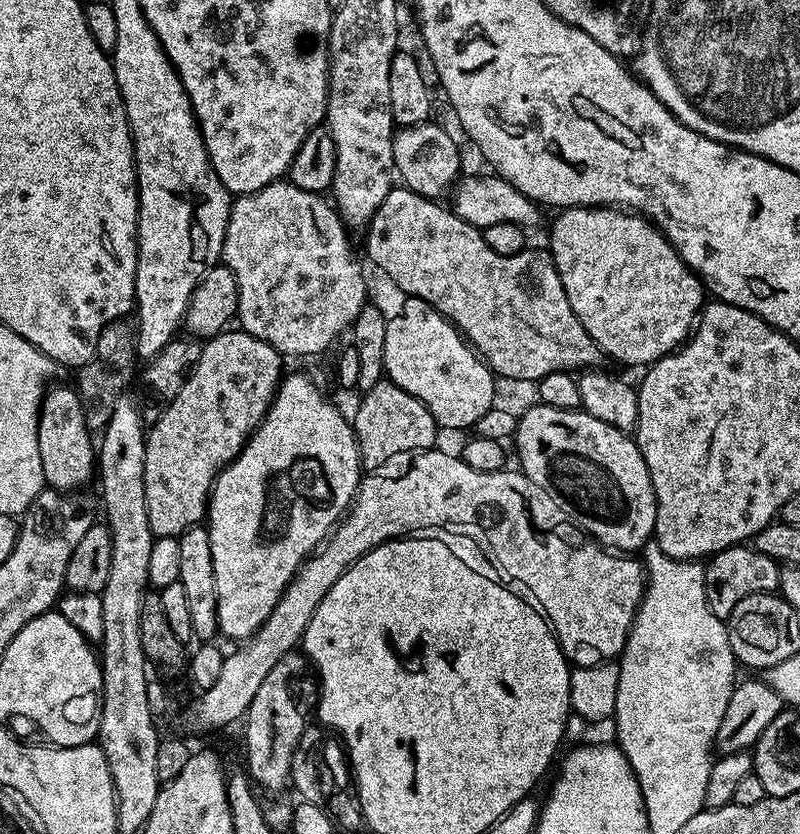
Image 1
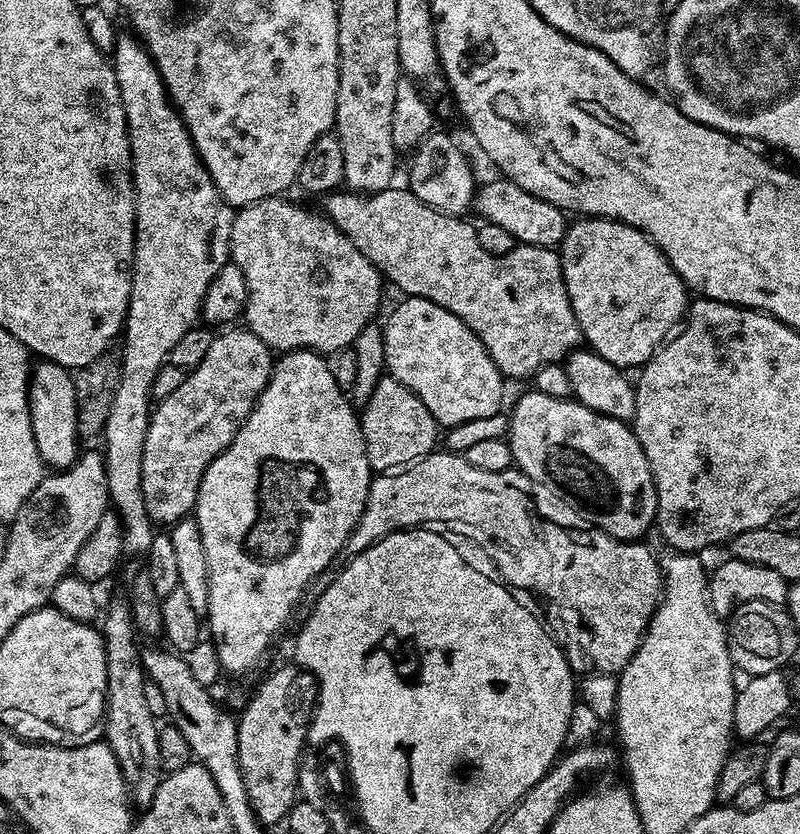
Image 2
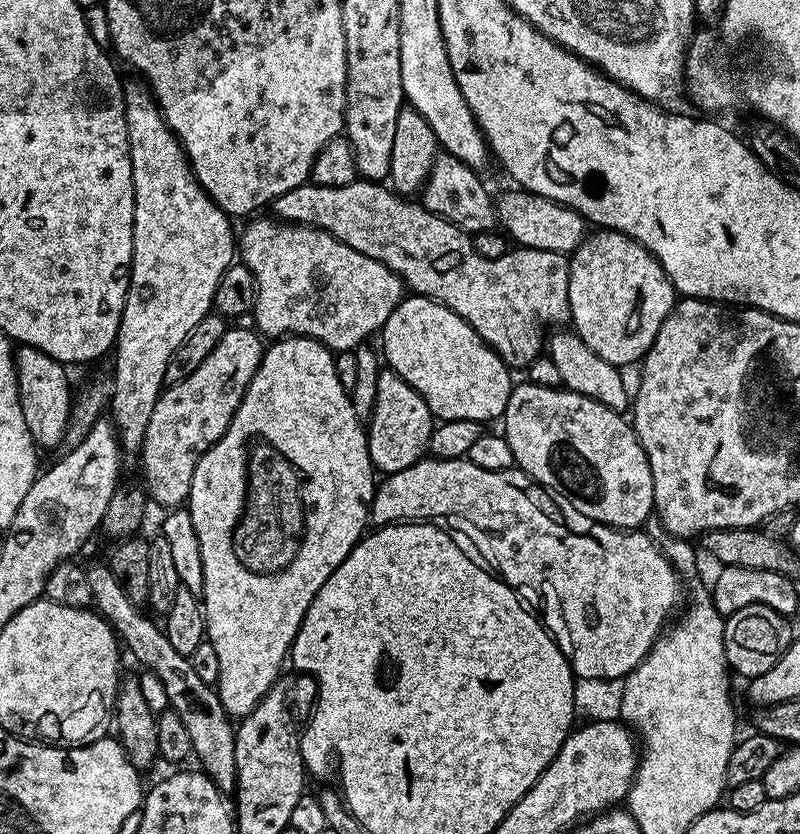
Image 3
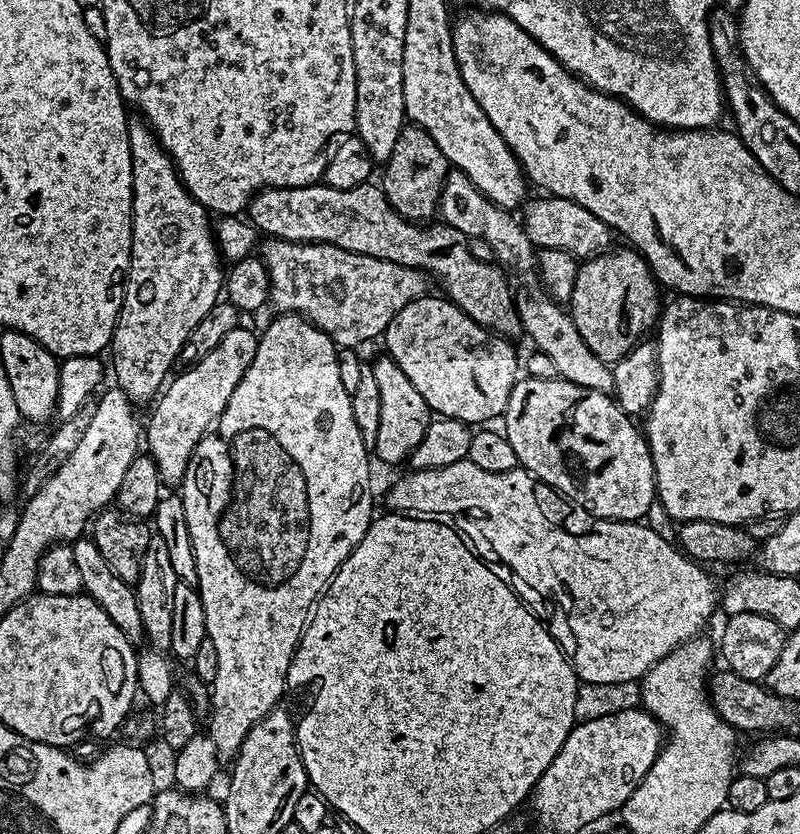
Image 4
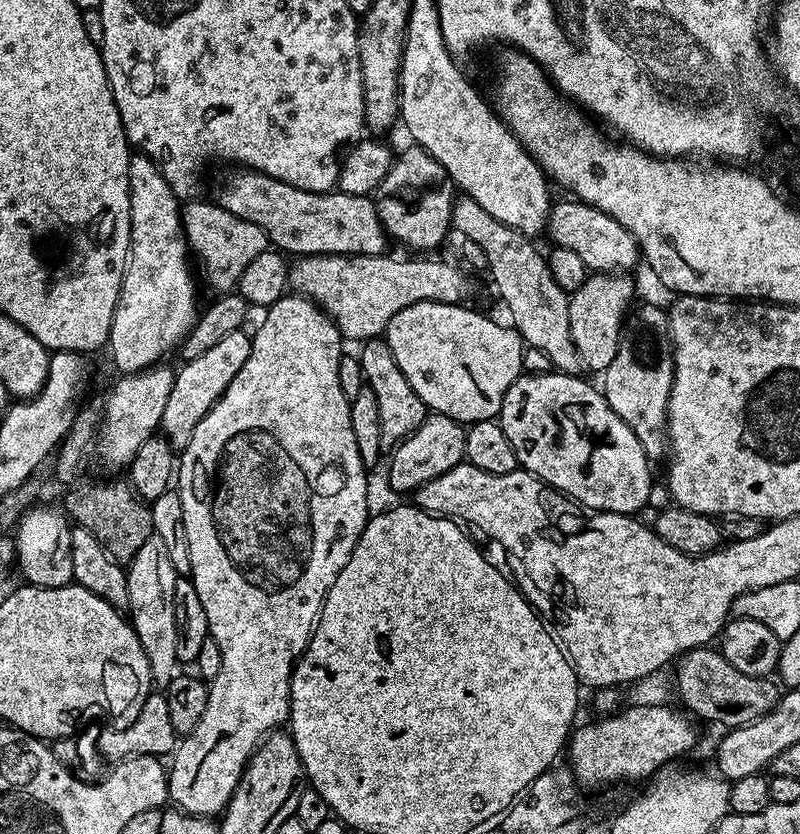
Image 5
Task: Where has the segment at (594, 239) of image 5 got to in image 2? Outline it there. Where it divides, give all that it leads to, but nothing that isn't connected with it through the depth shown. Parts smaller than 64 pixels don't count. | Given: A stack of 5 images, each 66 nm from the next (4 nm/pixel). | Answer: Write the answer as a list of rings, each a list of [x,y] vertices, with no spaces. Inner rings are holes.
[[[495,179],[489,184],[481,183],[476,189],[474,212],[481,216],[481,221],[502,226],[502,230],[508,231],[521,244],[556,248],[563,242],[570,223],[563,210],[550,202],[542,202],[542,198],[534,198],[534,194],[522,190],[522,186],[512,180]]]

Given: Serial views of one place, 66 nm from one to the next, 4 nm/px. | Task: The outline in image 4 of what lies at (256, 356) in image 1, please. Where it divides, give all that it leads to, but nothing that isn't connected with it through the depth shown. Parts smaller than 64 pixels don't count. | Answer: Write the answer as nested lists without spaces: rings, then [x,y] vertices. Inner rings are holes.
[[[247,326],[230,330],[206,358],[183,369],[181,376],[173,375],[159,393],[156,409],[146,420],[146,452],[158,466],[158,474],[165,485],[176,486],[183,481],[198,442],[212,431],[222,410],[226,410],[226,402],[230,402],[230,394],[234,394],[238,382],[242,382],[242,374],[246,374],[256,353],[257,339],[257,333],[252,333]]]

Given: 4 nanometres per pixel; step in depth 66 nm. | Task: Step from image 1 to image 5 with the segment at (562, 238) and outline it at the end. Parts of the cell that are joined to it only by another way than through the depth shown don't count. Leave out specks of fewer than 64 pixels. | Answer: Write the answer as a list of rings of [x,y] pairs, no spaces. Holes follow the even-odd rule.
[[[597,272],[589,275],[582,286],[578,286],[578,290],[569,295],[570,338],[574,338],[581,365],[585,369],[593,368],[596,374],[603,373],[610,362],[614,362],[614,354],[620,345],[626,317],[633,307],[632,295],[636,292],[630,277],[622,272]]]

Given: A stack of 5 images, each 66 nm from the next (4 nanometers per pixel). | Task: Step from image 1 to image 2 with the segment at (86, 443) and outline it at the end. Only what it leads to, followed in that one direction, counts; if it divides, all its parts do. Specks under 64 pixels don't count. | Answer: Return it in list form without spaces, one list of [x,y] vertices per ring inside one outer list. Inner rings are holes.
[[[40,360],[28,377],[28,409],[34,442],[38,446],[40,461],[52,470],[70,468],[82,452],[78,434],[78,410],[74,394],[74,376],[69,369],[49,360]]]

